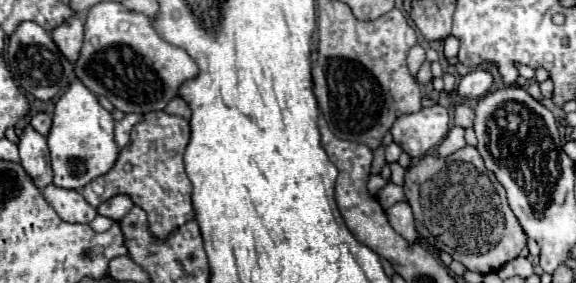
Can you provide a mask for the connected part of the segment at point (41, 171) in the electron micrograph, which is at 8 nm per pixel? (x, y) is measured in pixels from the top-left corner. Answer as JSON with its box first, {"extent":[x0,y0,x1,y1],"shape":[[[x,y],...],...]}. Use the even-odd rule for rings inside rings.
{"extent":[20,125,52,189],"shape":[[[26,125],[20,137],[20,163],[34,179],[38,189],[44,189],[52,183],[52,169],[50,169],[50,155],[46,137],[42,137],[32,125]]]}

